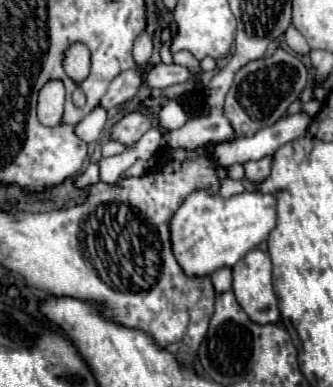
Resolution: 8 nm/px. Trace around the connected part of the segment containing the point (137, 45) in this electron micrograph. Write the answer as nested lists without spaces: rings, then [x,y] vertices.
[[[142,32],[134,42],[134,60],[146,64],[150,60],[150,56],[152,56],[152,48],[154,48],[152,38],[146,32]]]

